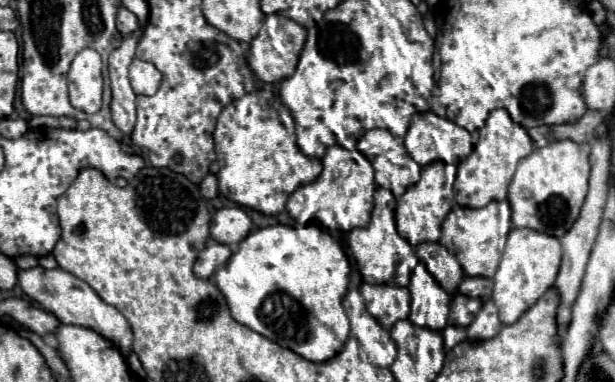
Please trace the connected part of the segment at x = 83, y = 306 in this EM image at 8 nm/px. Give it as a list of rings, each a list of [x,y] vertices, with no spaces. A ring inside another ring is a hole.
[[[40,265],[32,267],[32,269],[18,269],[18,285],[22,287],[22,291],[28,297],[38,301],[46,311],[52,311],[60,319],[60,323],[90,327],[90,329],[98,331],[100,335],[104,335],[106,339],[110,339],[124,355],[130,351],[132,329],[130,329],[128,321],[124,319],[124,315],[116,307],[104,303],[88,283],[74,277],[72,273],[68,273],[60,267],[44,269]]]

